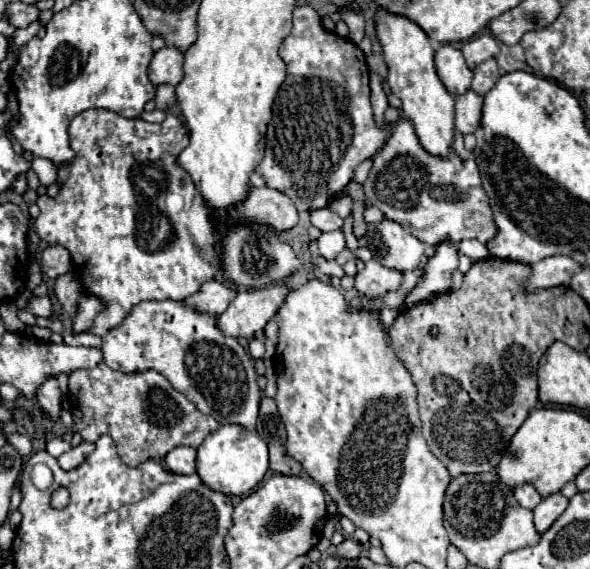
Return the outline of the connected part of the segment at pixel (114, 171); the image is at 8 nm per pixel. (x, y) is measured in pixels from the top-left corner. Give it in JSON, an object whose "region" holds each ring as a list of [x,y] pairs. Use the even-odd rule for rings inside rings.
{"region":[[[88,109],[82,111],[80,115],[76,115],[70,123],[70,143],[72,149],[76,151],[74,161],[70,163],[70,177],[64,183],[64,187],[60,189],[60,193],[56,197],[48,197],[42,195],[38,197],[38,207],[40,207],[40,215],[34,223],[36,233],[40,235],[42,241],[46,241],[48,245],[62,245],[68,249],[70,257],[72,257],[72,265],[74,265],[74,275],[80,279],[84,291],[88,295],[94,295],[98,301],[104,303],[104,309],[94,317],[92,327],[88,329],[88,333],[94,333],[98,337],[102,337],[106,331],[118,327],[124,317],[128,317],[128,313],[132,311],[134,305],[154,299],[154,301],[166,301],[166,299],[174,299],[174,301],[182,301],[188,295],[194,295],[200,285],[204,281],[210,281],[216,277],[218,269],[218,259],[212,251],[212,245],[216,243],[216,239],[212,239],[212,215],[208,211],[208,207],[204,207],[204,201],[200,199],[200,195],[196,195],[196,187],[192,187],[192,179],[188,179],[188,173],[176,165],[176,155],[180,155],[180,151],[188,145],[188,129],[186,125],[176,117],[176,115],[166,115],[166,119],[162,123],[148,123],[144,119],[124,119],[112,111],[104,111],[104,109]],[[170,197],[178,197],[180,205],[178,207],[170,207],[166,201]]]}

